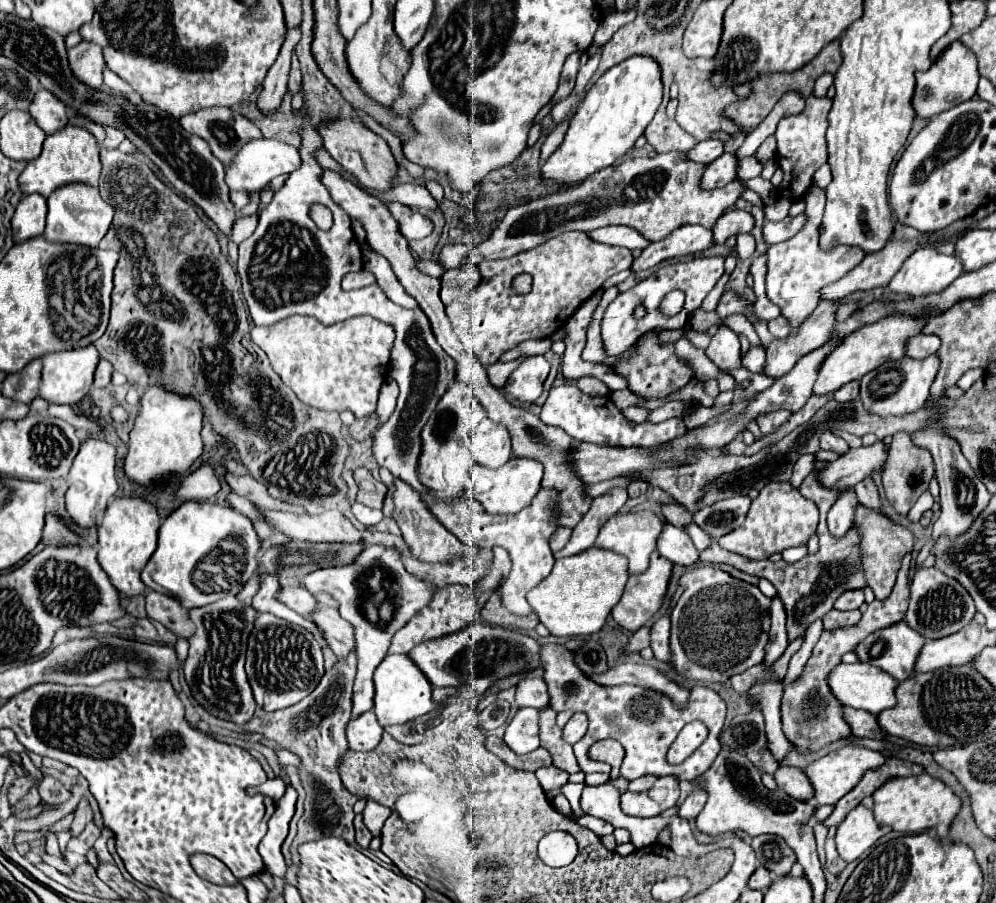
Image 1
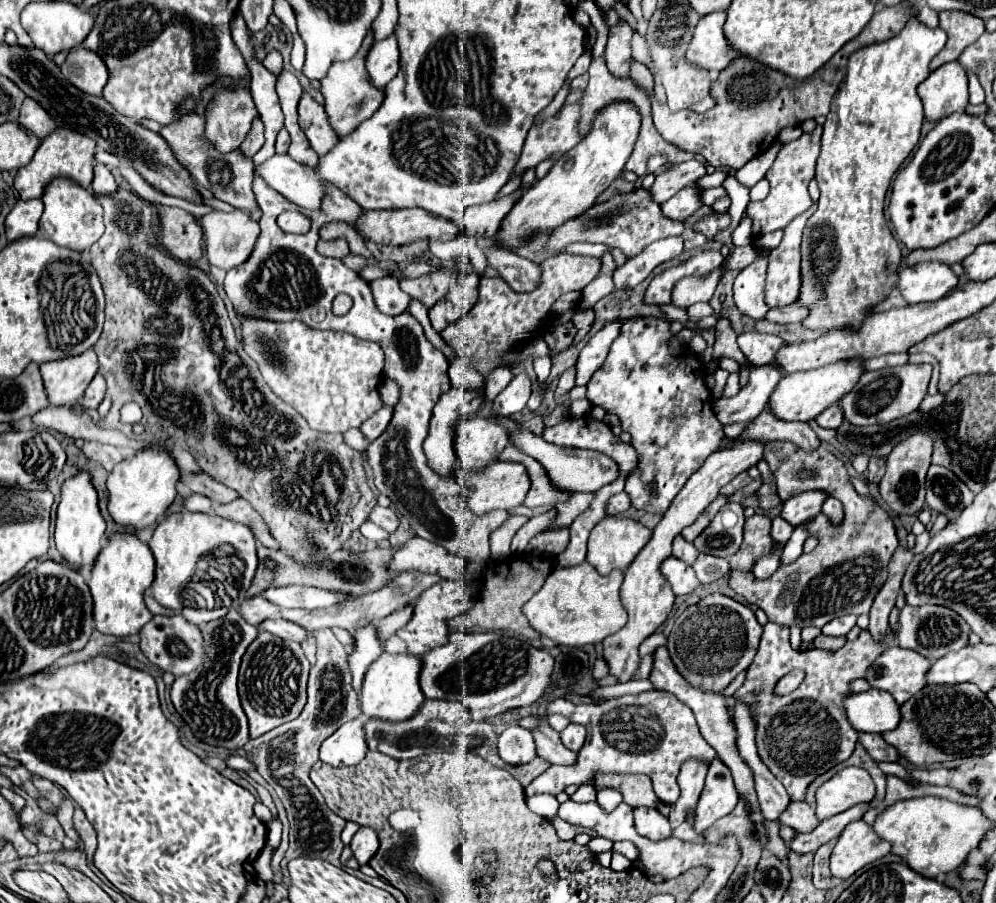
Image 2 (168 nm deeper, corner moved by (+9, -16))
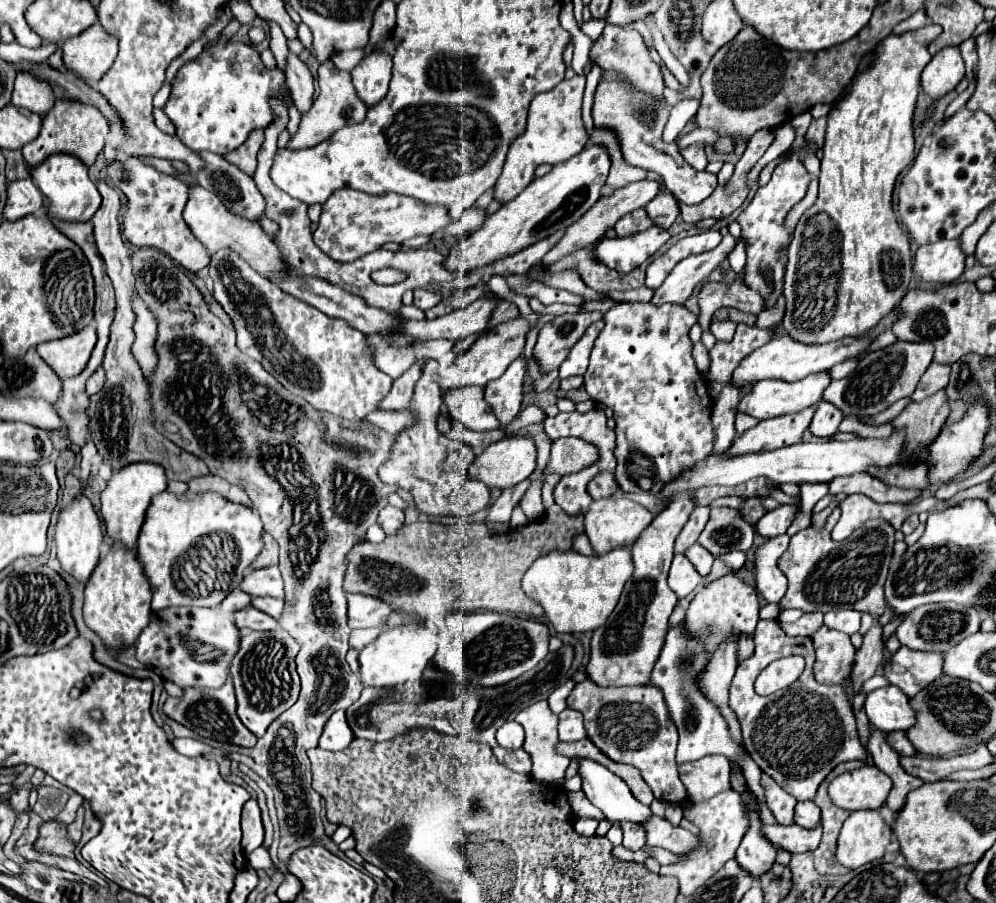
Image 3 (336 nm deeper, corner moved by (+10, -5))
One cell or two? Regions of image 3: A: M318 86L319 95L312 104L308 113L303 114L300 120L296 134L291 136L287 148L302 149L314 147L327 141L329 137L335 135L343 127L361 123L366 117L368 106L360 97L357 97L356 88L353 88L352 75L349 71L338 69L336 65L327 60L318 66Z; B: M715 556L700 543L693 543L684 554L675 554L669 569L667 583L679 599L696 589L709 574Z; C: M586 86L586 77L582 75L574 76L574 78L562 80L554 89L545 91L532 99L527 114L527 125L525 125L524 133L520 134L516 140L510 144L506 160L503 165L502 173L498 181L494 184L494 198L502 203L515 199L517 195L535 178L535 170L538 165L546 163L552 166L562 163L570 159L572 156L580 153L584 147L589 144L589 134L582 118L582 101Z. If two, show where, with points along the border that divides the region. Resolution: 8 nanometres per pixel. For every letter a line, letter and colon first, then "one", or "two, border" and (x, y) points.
A: one
B: two, border (682, 554), (691, 565), (703, 577)
C: one

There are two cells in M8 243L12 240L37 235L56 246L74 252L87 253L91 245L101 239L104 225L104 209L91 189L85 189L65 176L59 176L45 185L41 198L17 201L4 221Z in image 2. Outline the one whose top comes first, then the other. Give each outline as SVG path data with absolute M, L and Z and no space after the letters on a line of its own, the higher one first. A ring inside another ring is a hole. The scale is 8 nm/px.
M59 176L45 185L41 200L44 212L38 222L37 236L45 238L56 246L69 248L74 252L87 253L91 245L101 239L104 225L104 209L91 189L85 189L65 176Z
M41 198L19 199L4 221L8 243L19 239L19 237L36 235L38 222L43 212L44 204Z

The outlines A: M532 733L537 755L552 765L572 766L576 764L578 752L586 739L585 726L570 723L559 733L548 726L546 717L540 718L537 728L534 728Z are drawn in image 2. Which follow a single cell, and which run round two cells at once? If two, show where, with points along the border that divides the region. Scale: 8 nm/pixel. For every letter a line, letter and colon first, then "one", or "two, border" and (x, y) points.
A: two, border (560, 733), (561, 742), (566, 747), (577, 752)

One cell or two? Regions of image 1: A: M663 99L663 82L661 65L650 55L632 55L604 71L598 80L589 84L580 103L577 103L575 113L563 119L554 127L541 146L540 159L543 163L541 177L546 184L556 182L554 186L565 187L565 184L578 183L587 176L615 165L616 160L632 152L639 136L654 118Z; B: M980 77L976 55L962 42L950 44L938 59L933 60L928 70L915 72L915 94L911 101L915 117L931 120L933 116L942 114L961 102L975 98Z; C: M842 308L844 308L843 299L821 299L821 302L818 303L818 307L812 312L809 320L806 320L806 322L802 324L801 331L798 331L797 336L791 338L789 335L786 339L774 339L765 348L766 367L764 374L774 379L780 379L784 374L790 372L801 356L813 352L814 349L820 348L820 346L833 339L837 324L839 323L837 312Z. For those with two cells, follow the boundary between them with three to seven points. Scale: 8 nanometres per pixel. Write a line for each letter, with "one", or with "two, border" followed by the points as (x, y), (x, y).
A: two, border (570, 117), (563, 140), (543, 163)
B: one
C: one

